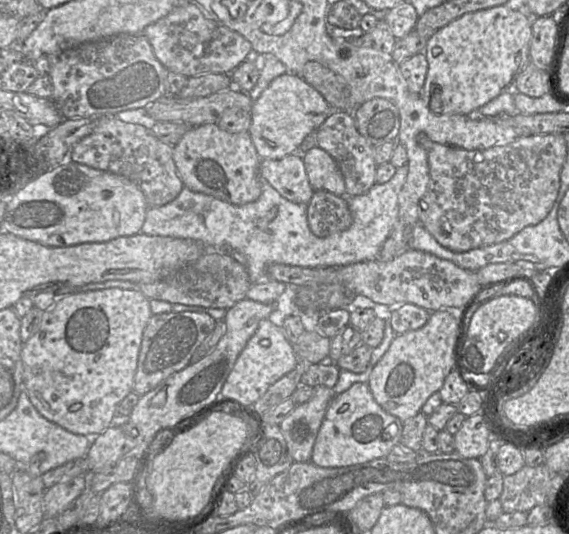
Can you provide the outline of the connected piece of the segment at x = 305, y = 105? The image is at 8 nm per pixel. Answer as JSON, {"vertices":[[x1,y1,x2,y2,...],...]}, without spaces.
{"vertices":[[286,72,271,81,252,103,248,133,261,159,281,159,299,150,304,138,321,126,332,108,301,76]]}

